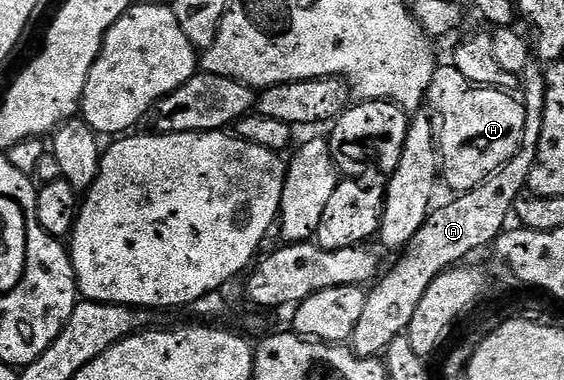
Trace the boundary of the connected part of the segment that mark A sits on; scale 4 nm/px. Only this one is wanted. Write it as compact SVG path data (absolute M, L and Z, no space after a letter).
M531 60L523 75L523 101L525 123L521 147L483 184L475 189L460 193L457 198L430 211L422 228L402 251L395 266L374 283L366 293L363 313L355 326L349 344L360 358L374 358L384 353L391 340L400 337L410 326L411 317L419 306L419 301L438 275L462 263L471 252L490 247L510 221L514 202L528 185L531 164L539 148L539 136L543 132L543 112L545 111L545 70L542 63Z

